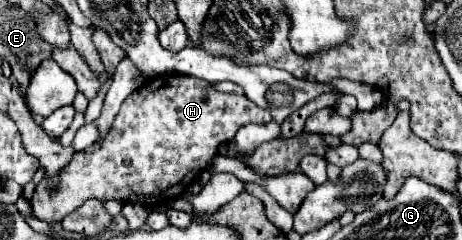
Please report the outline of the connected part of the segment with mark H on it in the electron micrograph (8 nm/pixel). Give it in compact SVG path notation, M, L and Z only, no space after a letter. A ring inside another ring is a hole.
M161 76L147 80L141 90L129 94L125 104L121 104L119 114L113 120L111 130L99 142L89 146L87 150L75 152L73 160L57 174L55 182L41 180L33 194L33 214L45 222L61 222L61 218L69 216L77 210L85 200L119 200L123 204L143 204L155 206L165 200L165 194L185 190L209 164L219 144L231 142L237 128L243 124L269 124L271 114L263 112L259 106L251 102L245 95L219 92L211 88L209 82L187 76Z

